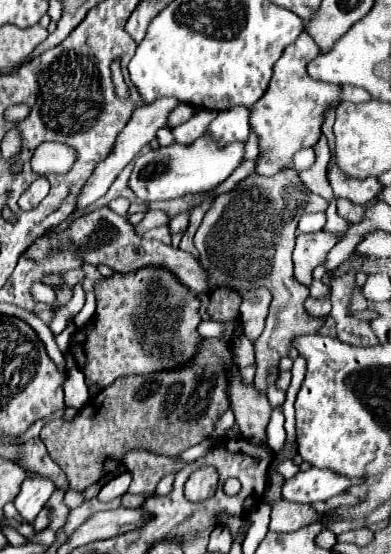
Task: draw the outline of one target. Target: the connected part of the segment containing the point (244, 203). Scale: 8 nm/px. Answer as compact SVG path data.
M283 169L273 177L251 175L235 185L235 189L221 193L211 209L207 211L201 227L195 233L195 247L199 261L203 257L203 269L233 289L257 289L265 287L271 291L271 309L263 335L255 341L257 375L255 389L267 393L267 379L271 369L279 367L279 361L289 355L291 337L317 333L325 319L313 319L305 309L303 301L309 297L309 289L293 277L291 253L295 247L297 223L307 213L325 211L329 203L311 193L311 189L299 179L295 169Z

